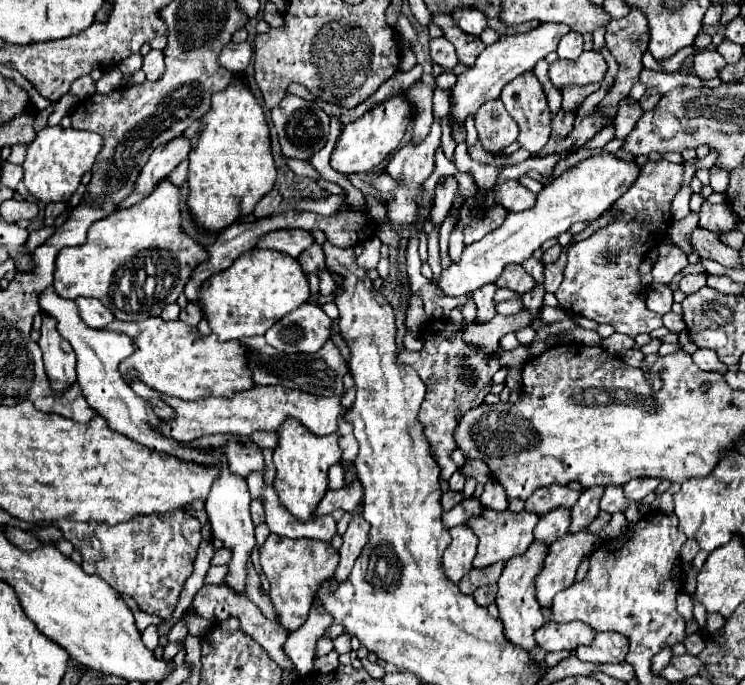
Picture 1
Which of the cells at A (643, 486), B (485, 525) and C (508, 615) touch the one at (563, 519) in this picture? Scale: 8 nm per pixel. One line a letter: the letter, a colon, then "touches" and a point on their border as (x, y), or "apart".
A: apart
B: touches (533, 529)
C: touches (541, 542)

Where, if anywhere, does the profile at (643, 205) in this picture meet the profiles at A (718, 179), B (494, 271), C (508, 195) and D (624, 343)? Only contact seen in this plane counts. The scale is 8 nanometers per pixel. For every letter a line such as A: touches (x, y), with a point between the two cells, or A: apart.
A: apart
B: touches (627, 188)
C: apart
D: touches (625, 334)

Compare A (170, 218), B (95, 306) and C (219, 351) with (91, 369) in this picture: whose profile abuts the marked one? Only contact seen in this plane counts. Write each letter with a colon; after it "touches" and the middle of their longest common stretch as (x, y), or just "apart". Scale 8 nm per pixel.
A: touches (60, 295)
B: touches (83, 320)
C: touches (127, 356)

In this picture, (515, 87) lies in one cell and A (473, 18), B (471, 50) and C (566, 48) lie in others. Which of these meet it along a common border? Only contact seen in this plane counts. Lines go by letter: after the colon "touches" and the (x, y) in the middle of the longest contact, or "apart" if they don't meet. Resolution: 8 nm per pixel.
A: apart
B: apart
C: apart

